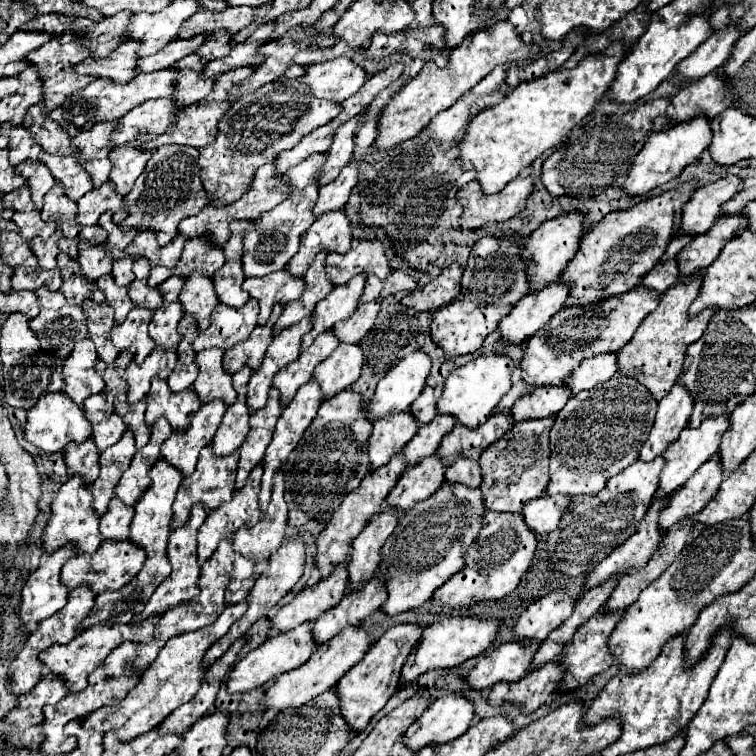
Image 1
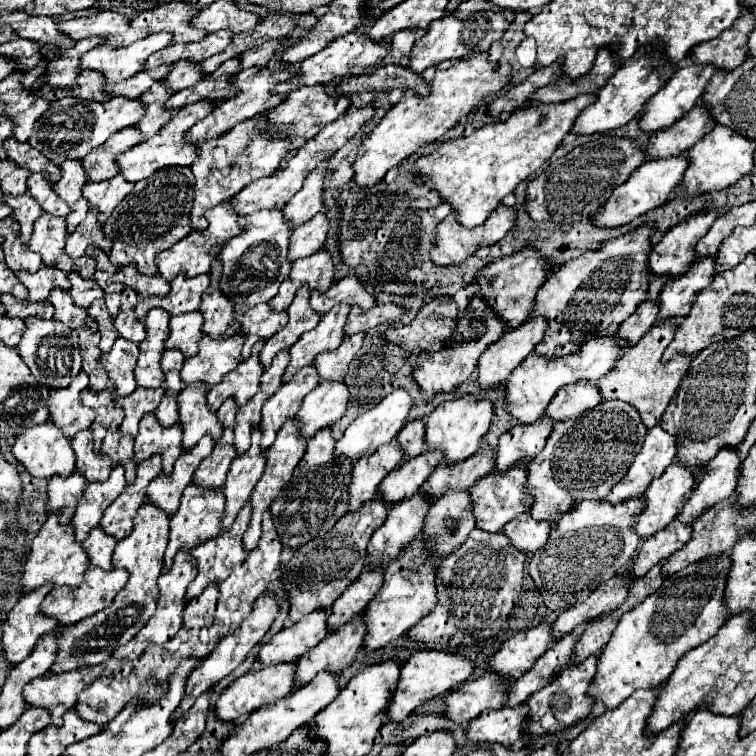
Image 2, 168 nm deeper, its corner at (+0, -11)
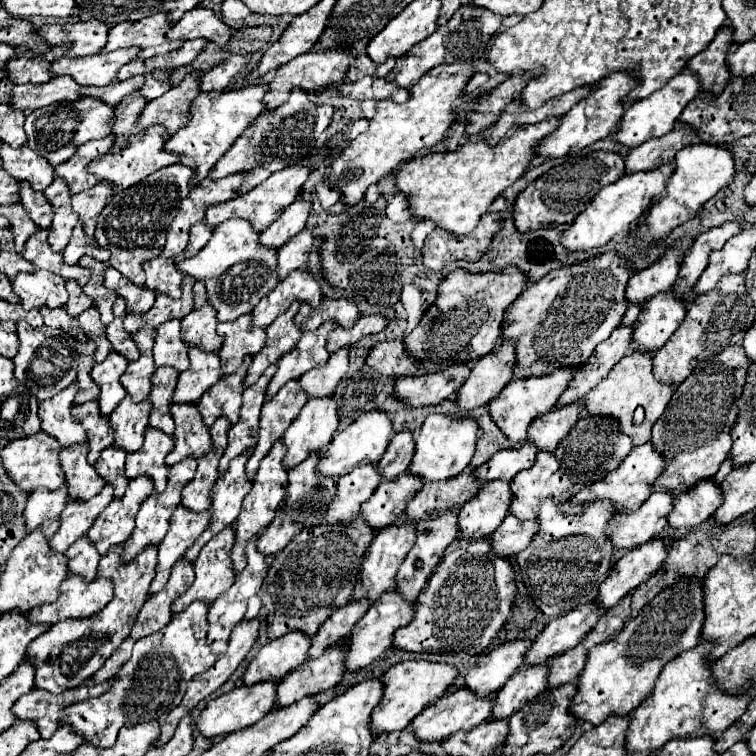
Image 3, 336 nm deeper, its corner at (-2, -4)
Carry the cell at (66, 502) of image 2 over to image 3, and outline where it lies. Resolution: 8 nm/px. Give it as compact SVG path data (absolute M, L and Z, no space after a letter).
M65 486L61 490L53 490L53 492L37 490L37 492L29 494L27 506L23 510L23 520L25 520L27 532L41 528L43 534L47 538L51 538L59 528L59 516L65 506L67 506Z

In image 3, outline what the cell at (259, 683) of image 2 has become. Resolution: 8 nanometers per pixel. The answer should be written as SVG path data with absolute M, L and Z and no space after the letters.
M255 684L255 686L241 686L233 688L229 694L223 694L207 704L207 708L201 712L197 720L197 730L205 738L223 738L227 734L233 734L237 730L243 730L247 726L253 726L259 722L265 714L271 712L273 700L275 700L275 684Z

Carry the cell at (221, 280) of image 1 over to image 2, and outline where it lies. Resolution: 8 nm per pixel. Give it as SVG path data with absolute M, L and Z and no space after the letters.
M215 259L215 263L211 265L211 285L203 293L203 301L199 307L203 309L205 317L203 331L211 337L225 337L239 331L239 323L235 321L235 303L221 291L219 285L221 271L221 261Z

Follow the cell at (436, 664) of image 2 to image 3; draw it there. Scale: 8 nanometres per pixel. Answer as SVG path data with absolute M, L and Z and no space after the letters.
M409 660L391 666L381 682L383 682L383 698L371 714L371 734L385 734L405 730L409 722L431 702L443 696L443 692L451 686L455 678L455 668L451 664L441 662L425 662L425 660Z

